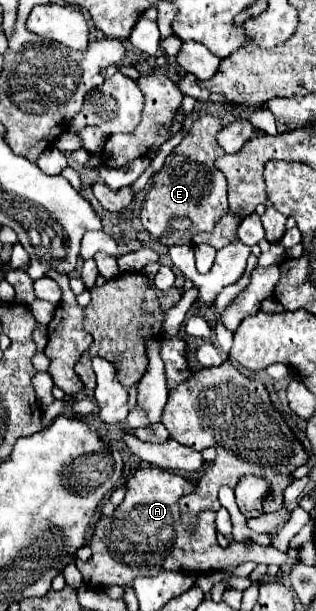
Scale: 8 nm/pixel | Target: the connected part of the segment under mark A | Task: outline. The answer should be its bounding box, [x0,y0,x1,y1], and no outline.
[77,468,287,588]

